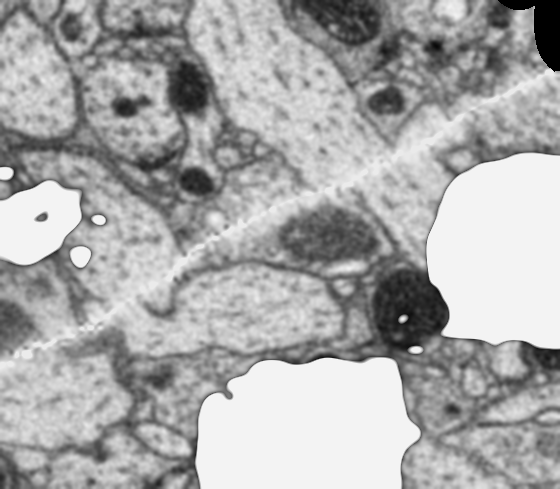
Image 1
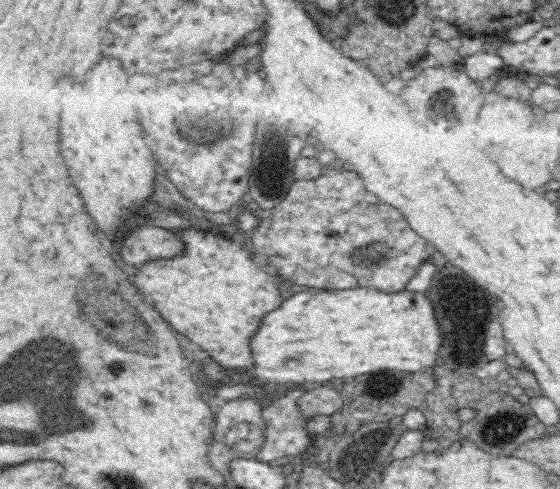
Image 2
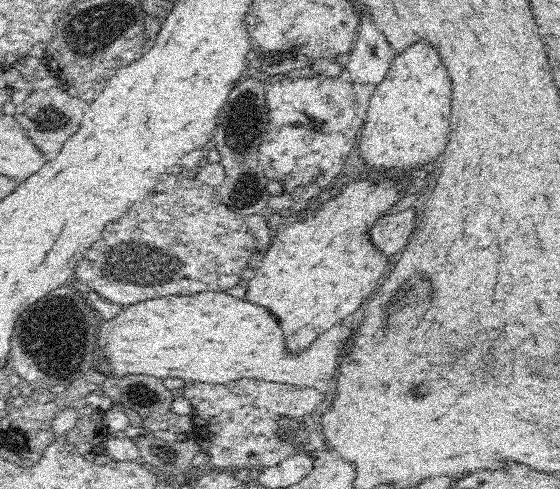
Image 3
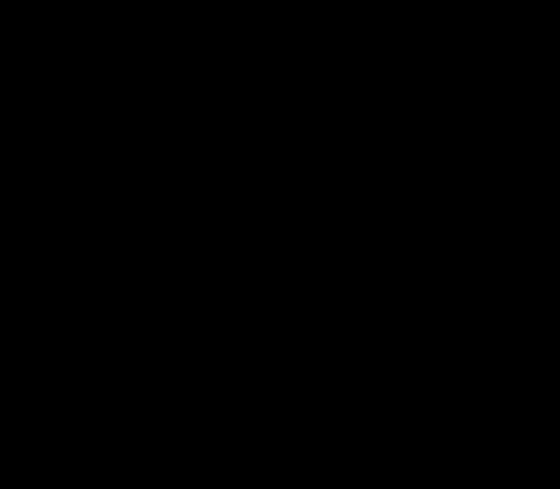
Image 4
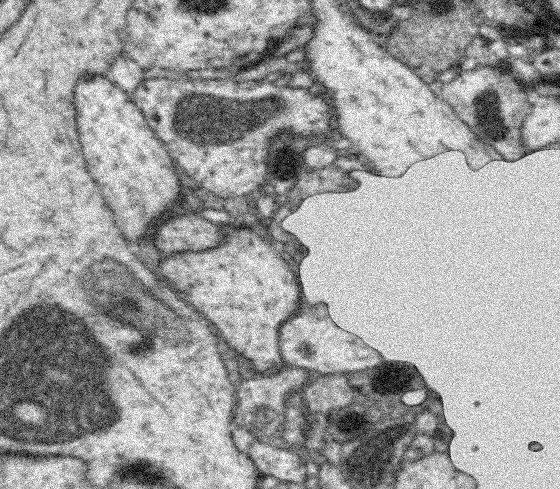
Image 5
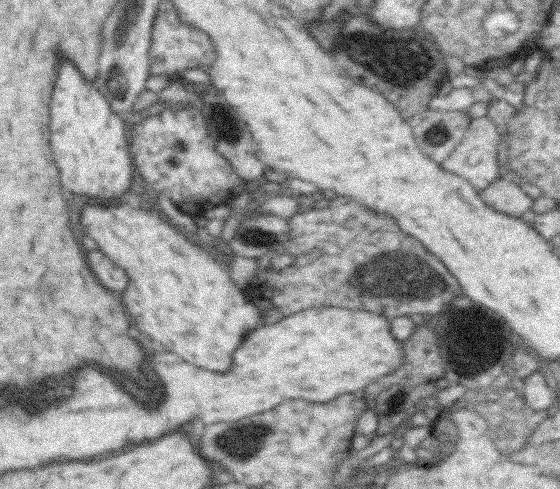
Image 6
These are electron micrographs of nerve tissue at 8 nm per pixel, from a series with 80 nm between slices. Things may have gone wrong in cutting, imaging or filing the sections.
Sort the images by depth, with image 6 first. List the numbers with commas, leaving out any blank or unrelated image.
6, 1, 3, 2, 5

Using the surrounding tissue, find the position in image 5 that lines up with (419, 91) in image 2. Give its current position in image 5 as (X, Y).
(459, 91)

